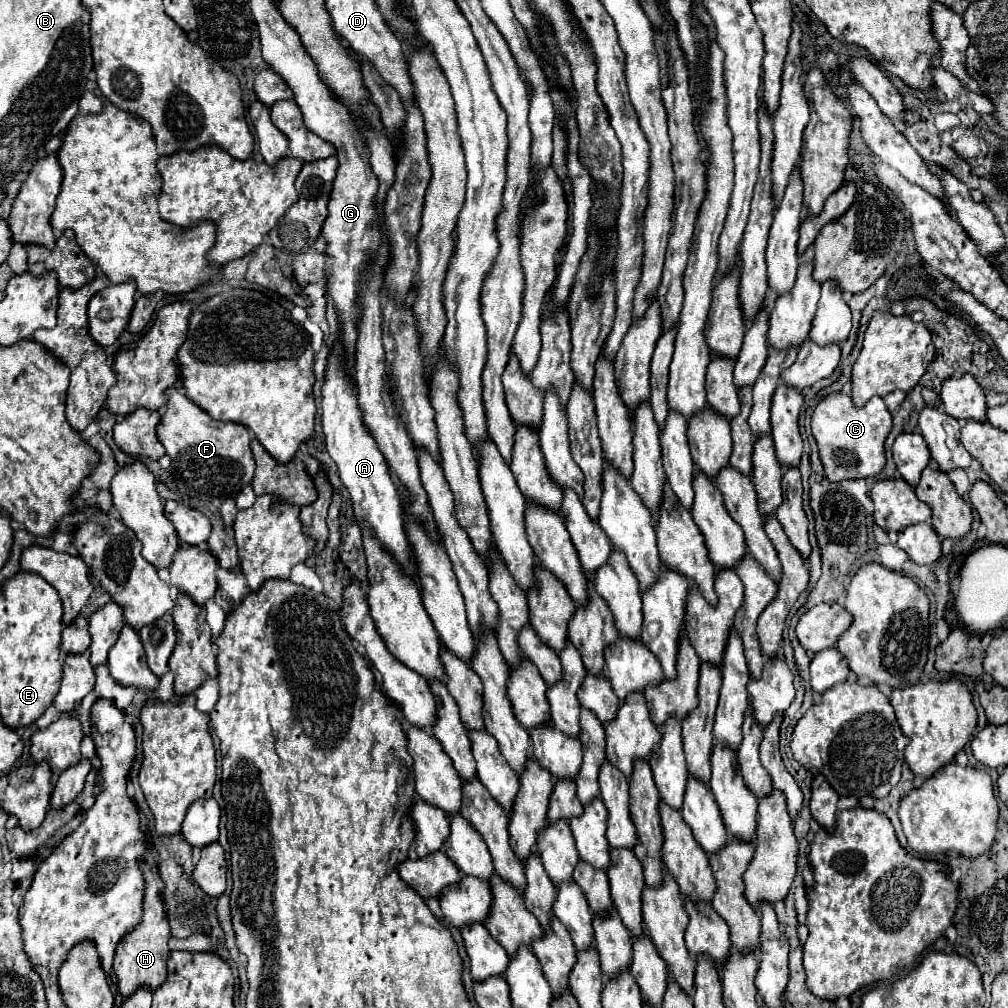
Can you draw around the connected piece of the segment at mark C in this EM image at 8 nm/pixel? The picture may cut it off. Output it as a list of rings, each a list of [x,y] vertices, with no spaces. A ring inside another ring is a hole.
[[[829,394],[823,398],[813,416],[811,432],[819,446],[819,456],[823,462],[825,476],[831,482],[873,478],[885,466],[885,438],[891,432],[891,414],[883,398],[873,396],[865,406],[857,408],[847,394]]]

